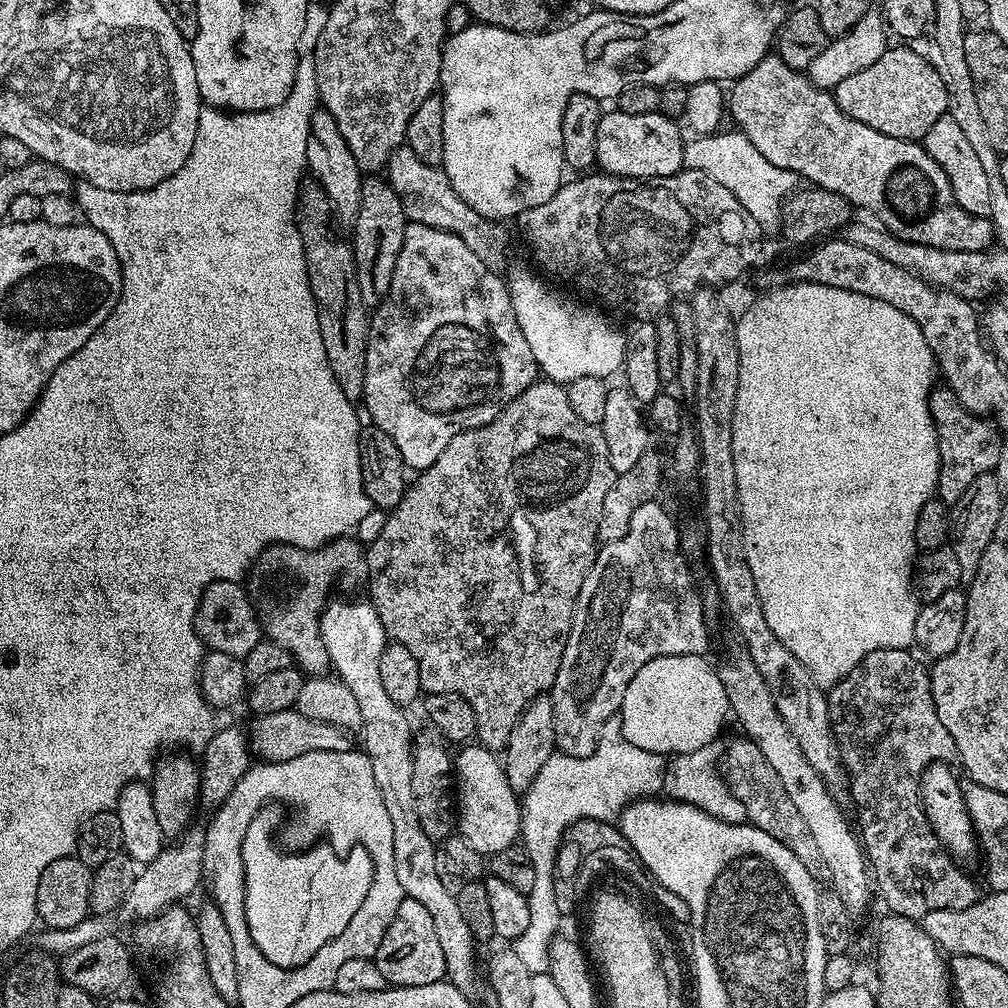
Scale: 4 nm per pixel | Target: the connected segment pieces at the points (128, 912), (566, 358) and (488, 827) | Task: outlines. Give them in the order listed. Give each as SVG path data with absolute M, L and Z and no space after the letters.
M196 822L183 836L164 847L158 858L154 858L154 862L137 875L134 886L130 886L130 894L126 894L126 898L119 906L118 916L124 920L132 920L131 922L143 922L184 901L182 899L199 886L200 875L205 875L205 842L205 825Z
M516 272L510 276L510 291L516 320L522 326L522 334L530 342L530 354L536 356L536 367L549 380L567 382L574 378L590 378L608 372L617 371L624 363L624 345L626 336L623 331L615 332L600 316L592 316L588 308L575 308L568 300L560 300L556 292L548 284L543 284L536 276L527 276L524 272Z
M468 742L463 745L459 750L460 753L455 753L454 756L454 780L458 785L458 796L460 792L460 814L458 810L458 832L459 835L463 836L466 842L470 842L470 847L473 850L478 850L481 856L487 858L492 856L498 850L506 850L510 845L517 843L520 840L520 822L522 819L522 813L520 813L520 800L521 797L517 792L510 786L510 782L506 778L504 773L504 766L501 757L497 753L491 752L489 748L485 748L483 744L479 742Z

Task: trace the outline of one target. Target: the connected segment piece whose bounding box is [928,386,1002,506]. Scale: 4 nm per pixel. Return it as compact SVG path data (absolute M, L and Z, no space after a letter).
M947 386L933 387L928 395L928 405L936 427L936 441L940 455L940 473L936 492L945 505L953 506L979 475L995 473L1002 432L991 419L976 416L970 410L966 410L966 406L958 402L956 395Z

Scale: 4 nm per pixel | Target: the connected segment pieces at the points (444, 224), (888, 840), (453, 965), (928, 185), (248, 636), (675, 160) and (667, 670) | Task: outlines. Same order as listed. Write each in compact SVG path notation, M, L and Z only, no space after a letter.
M401 146L390 154L386 165L386 179L388 185L398 194L402 210L411 223L446 230L462 238L462 242L466 242L466 246L470 246L470 250L474 250L474 254L478 254L478 258L482 258L486 266L497 270L503 269L503 264L508 260L507 254L504 253L504 232L500 229L503 227L478 214L478 210L466 206L466 202L458 198L458 190L450 186L450 178L445 174L443 167L435 168L422 162L422 158L414 154L414 150Z
M883 648L866 654L837 684L827 689L828 713L832 723L832 737L844 764L846 784L852 787L856 802L856 816L860 819L858 836L874 877L874 888L880 891L889 913L923 921L930 910L962 910L975 904L978 896L964 896L964 882L969 873L949 856L947 849L935 836L923 802L920 800L920 779L924 768L936 761L957 759L954 738L942 726L930 690L932 677L906 648Z
M329 599L325 603L324 611L320 614L320 637L326 646L328 660L335 675L354 694L358 701L358 714L360 715L359 735L364 735L362 751L368 757L370 766L374 770L374 782L378 786L378 794L382 794L382 806L386 806L386 814L390 814L390 830L394 838L394 874L398 874L398 882L402 886L405 897L419 902L434 922L434 935L438 937L438 943L442 946L442 958L444 959L444 971L447 979L466 997L475 997L476 987L482 984L482 972L476 969L476 948L478 942L470 934L466 922L462 919L462 913L458 910L456 896L442 886L437 875L437 863L435 854L437 845L422 830L422 822L418 822L417 800L414 798L412 789L412 728L408 725L408 716L405 709L398 702L393 702L386 695L382 687L382 677L378 670L378 658L382 654L386 637L384 627L378 618L376 608L367 599L364 600L335 600Z
M769 54L764 56L758 66L754 66L739 80L731 85L731 90L726 96L726 108L736 119L735 127L754 144L755 149L759 151L774 166L785 168L788 171L804 176L809 185L825 188L831 192L838 193L842 198L846 198L853 209L860 210L865 208L868 212L873 212L877 216L879 223L887 228L898 238L909 240L911 244L921 244L922 246L930 246L931 248L941 248L947 252L986 252L993 247L996 231L992 225L991 219L986 216L975 216L966 210L962 210L962 206L958 206L958 202L954 198L954 190L950 190L950 180L946 178L946 174L942 170L942 166L938 166L938 162L934 162L934 158L930 158L928 151L924 149L923 143L915 140L903 140L902 138L890 138L890 134L878 134L878 130L870 130L870 126L862 126L862 122L854 122L854 118L850 118L844 113L840 107L836 105L836 97L831 91L824 91L818 86L811 83L807 75L799 68L791 68L786 66L786 62L782 62L779 54Z
M215 580L212 584L207 584L196 607L196 616L192 621L200 640L204 643L205 649L213 652L243 658L246 654L250 654L250 650L253 650L254 646L262 641L260 617L256 606L252 603L252 598L248 595L245 585L234 580Z
M619 110L605 111L598 122L598 154L596 164L601 173L645 180L651 176L675 176L685 167L686 136L680 133L675 119L663 113L626 114Z
M659 656L646 662L622 698L618 713L622 735L642 750L661 754L693 752L713 743L730 709L719 671L706 661L704 656Z

